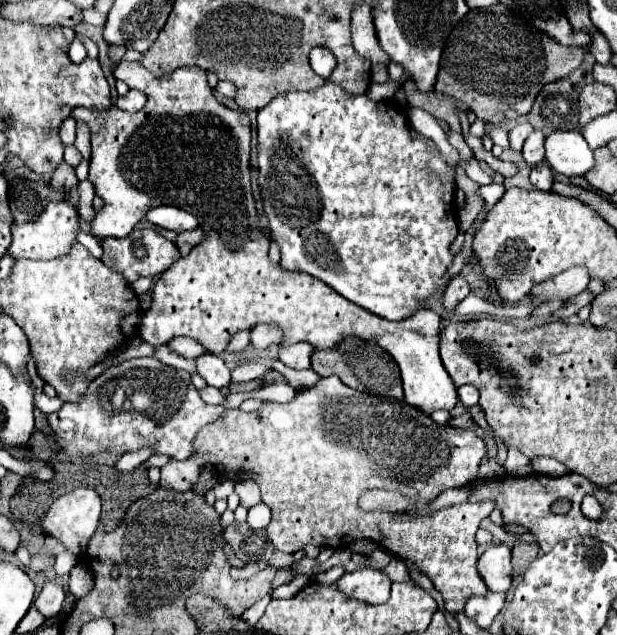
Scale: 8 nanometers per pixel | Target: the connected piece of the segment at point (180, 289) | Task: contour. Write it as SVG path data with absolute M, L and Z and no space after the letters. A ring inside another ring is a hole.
M120 62L114 70L116 80L126 82L130 88L138 88L146 94L146 106L134 114L112 108L105 116L88 108L74 108L72 118L84 122L92 134L92 158L90 158L90 176L96 194L104 200L102 210L92 220L92 232L98 238L124 238L134 226L146 216L154 206L172 204L186 212L196 212L200 228L204 230L204 240L192 248L186 258L180 258L172 264L152 288L152 306L142 312L140 336L152 346L168 344L176 336L192 336L196 342L204 344L208 352L220 354L230 338L240 332L254 328L256 324L276 324L284 332L280 344L308 342L316 348L336 348L346 336L356 336L360 340L378 342L400 366L404 380L404 400L414 408L420 408L424 414L434 410L452 410L458 402L456 384L446 374L438 354L438 334L440 334L440 316L432 310L418 310L412 318L400 322L388 322L378 318L372 312L366 312L360 306L354 306L350 300L342 298L328 284L320 282L306 272L288 272L280 264L270 262L268 246L270 238L258 226L258 212L250 190L250 120L246 112L230 110L222 106L208 82L206 72L200 68L178 68L168 76L152 76L138 62Z

